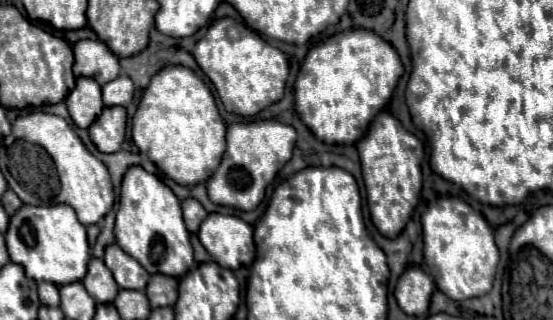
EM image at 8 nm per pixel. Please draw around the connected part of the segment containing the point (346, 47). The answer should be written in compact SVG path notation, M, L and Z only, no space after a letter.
M346 30L314 46L304 62L296 84L296 112L312 134L326 144L354 144L366 136L374 116L385 110L404 68L398 52L370 30Z

